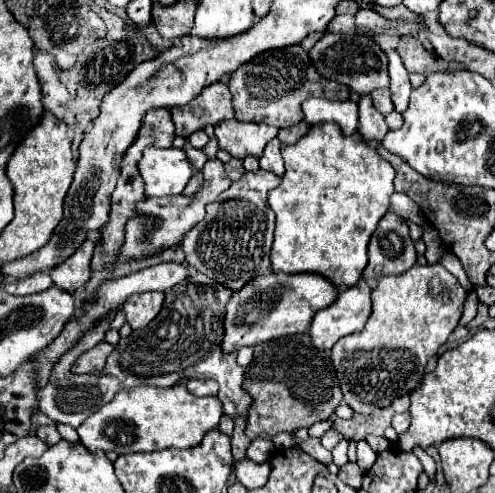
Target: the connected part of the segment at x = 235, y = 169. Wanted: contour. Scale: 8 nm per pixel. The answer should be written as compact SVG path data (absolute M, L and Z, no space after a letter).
M231 159L229 163L225 163L225 171L229 175L231 181L237 181L243 177L245 173L245 167L243 167L243 159Z

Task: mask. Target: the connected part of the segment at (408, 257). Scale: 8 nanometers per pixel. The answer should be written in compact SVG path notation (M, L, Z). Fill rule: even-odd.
M387 213L371 235L369 263L363 277L375 283L385 275L401 275L415 265L415 259L415 243L409 237L405 221L395 213Z

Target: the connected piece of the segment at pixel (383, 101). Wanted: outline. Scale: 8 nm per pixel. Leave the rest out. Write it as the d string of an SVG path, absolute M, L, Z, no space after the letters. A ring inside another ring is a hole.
M377 89L371 93L371 99L373 99L373 105L375 109L381 113L381 115L389 115L393 111L393 103L391 103L391 95L389 95L389 89Z

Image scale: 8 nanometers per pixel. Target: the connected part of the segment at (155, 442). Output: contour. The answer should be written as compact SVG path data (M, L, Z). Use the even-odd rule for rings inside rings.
M185 385L173 387L135 387L121 391L111 403L87 417L77 429L81 443L89 451L115 451L127 453L153 453L161 449L189 449L203 441L207 431L219 427L223 405L217 397L197 397Z

